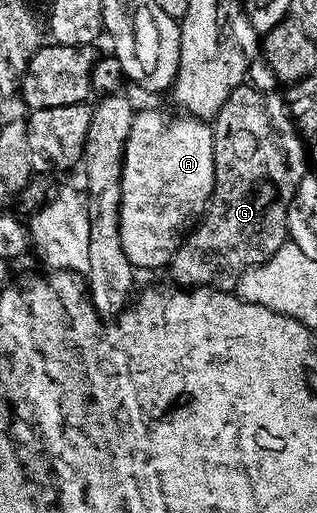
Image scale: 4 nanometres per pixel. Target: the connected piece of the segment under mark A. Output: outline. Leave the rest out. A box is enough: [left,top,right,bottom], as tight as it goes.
[121,108,215,269]

